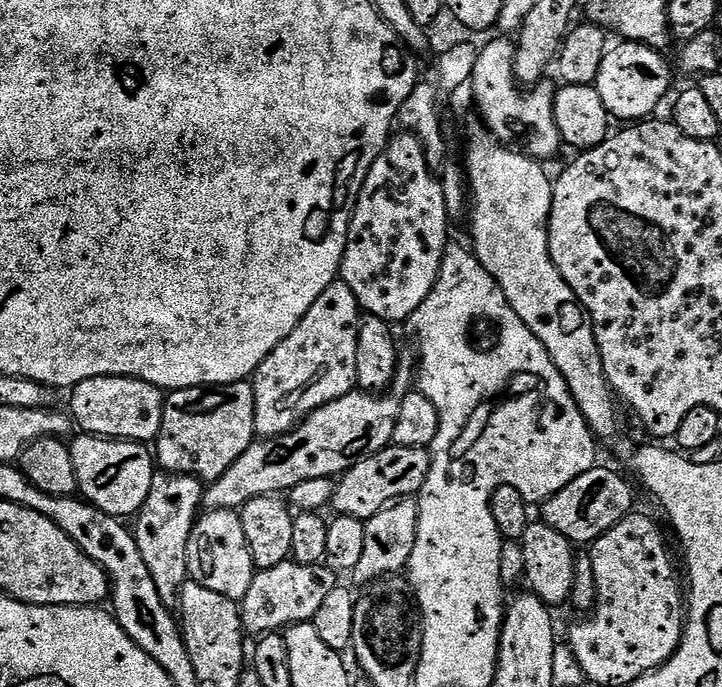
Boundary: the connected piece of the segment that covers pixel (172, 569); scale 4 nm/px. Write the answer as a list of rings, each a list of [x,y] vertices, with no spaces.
[[[153,471],[150,494],[134,517],[134,533],[139,553],[150,569],[150,578],[158,586],[158,595],[169,606],[180,603],[180,591],[189,583],[188,547],[190,534],[202,512],[205,485],[195,476],[182,476],[179,472]]]

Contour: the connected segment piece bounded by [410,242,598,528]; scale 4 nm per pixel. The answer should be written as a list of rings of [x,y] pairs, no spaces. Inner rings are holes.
[[[456,242],[449,243],[442,258],[438,282],[434,286],[434,290],[430,290],[426,302],[422,302],[422,306],[418,306],[418,310],[414,310],[410,327],[414,331],[420,332],[418,390],[422,394],[426,394],[426,398],[430,398],[430,402],[434,402],[440,419],[438,434],[430,449],[432,458],[430,474],[426,474],[426,482],[418,494],[418,514],[424,513],[423,506],[432,506],[432,512],[448,512],[448,520],[486,520],[488,518],[488,528],[492,528],[496,523],[494,522],[494,514],[490,510],[490,502],[496,488],[514,486],[514,490],[518,490],[518,494],[522,494],[526,498],[533,498],[532,496],[547,498],[558,494],[558,490],[570,486],[570,482],[574,482],[574,478],[578,478],[589,472],[591,468],[597,467],[597,441],[594,439],[594,433],[578,410],[562,374],[554,366],[554,362],[542,346],[542,342],[538,338],[534,338],[534,334],[526,326],[526,322],[522,322],[522,318],[518,318],[518,314],[514,314],[514,310],[508,304],[506,294],[502,294],[496,279],[480,265],[471,247],[464,245],[463,248]]]

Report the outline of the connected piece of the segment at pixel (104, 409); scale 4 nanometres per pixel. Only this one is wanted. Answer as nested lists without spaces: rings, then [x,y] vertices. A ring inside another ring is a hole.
[[[129,376],[90,378],[86,382],[78,382],[78,386],[70,390],[69,396],[72,396],[68,400],[69,406],[72,407],[70,416],[81,433],[103,436],[105,440],[135,440],[138,444],[148,444],[160,435],[165,393],[150,382],[142,382]]]

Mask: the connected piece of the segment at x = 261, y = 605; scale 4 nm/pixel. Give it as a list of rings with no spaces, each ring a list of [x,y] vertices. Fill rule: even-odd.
[[[291,558],[273,568],[262,568],[250,582],[243,600],[239,601],[240,617],[249,633],[267,634],[280,632],[291,624],[311,622],[314,614],[322,606],[322,601],[330,595],[330,590],[338,586],[338,576],[327,563],[302,565]]]

